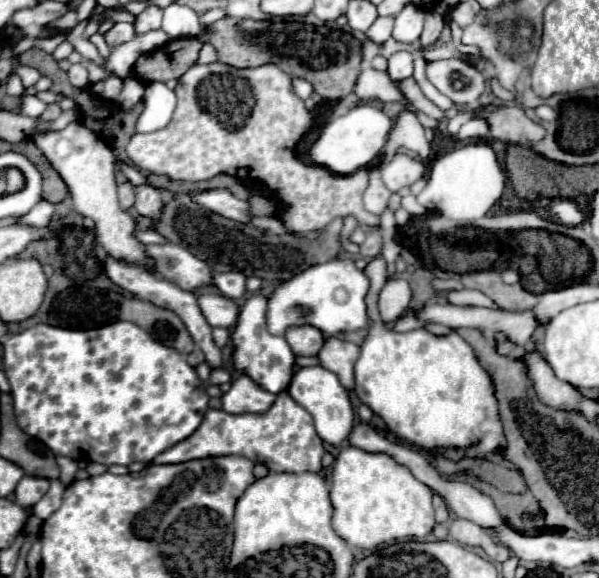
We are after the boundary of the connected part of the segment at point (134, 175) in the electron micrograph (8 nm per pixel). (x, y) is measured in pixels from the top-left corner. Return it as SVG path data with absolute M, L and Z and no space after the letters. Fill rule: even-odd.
M118 161L118 169L126 175L128 181L132 181L132 183L136 183L136 185L140 185L140 183L148 183L146 177L142 177L140 171L136 171L136 167L132 167L132 165L124 163L124 161Z

